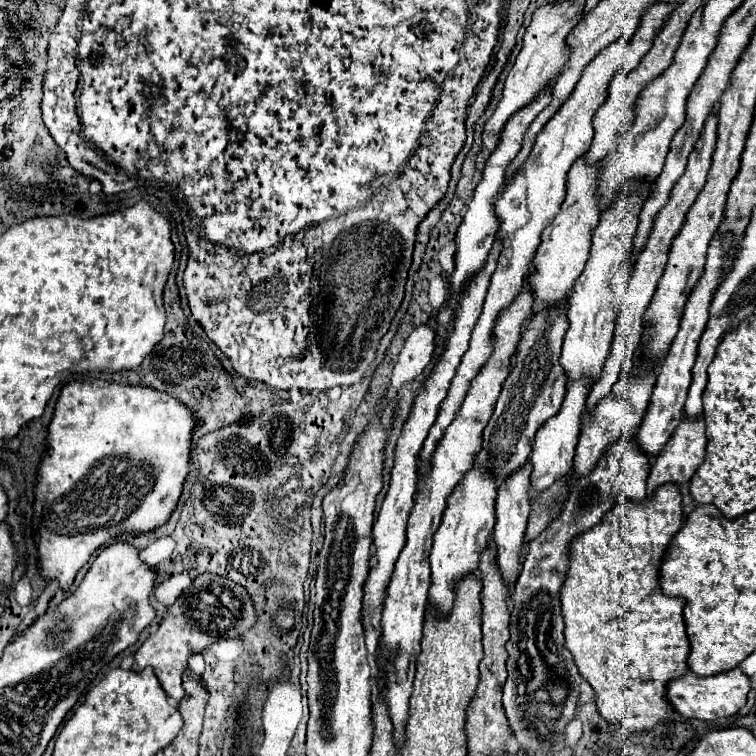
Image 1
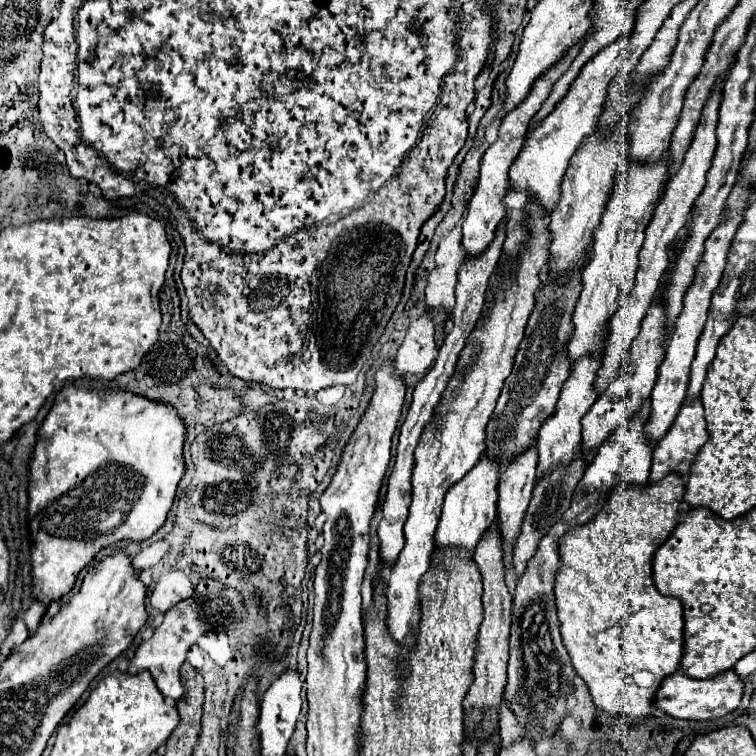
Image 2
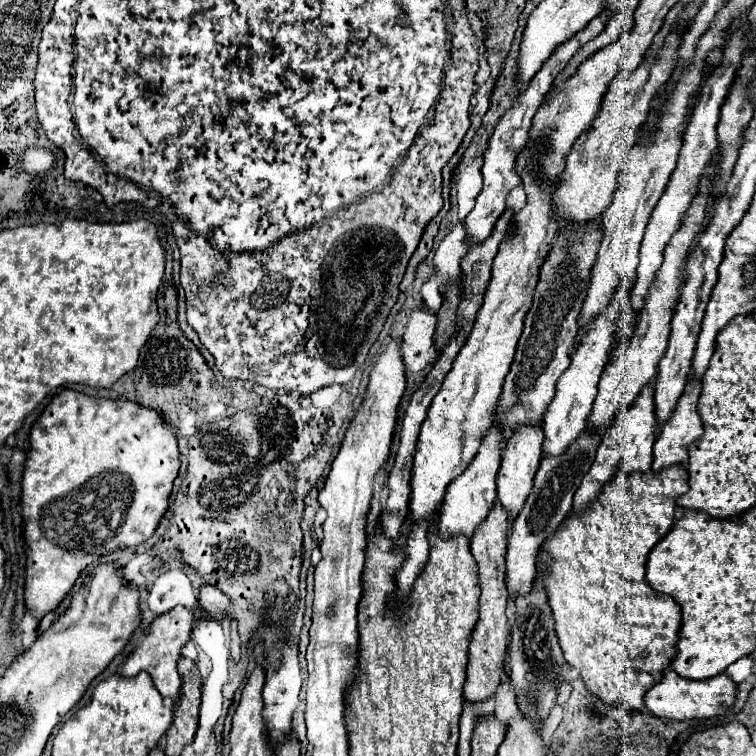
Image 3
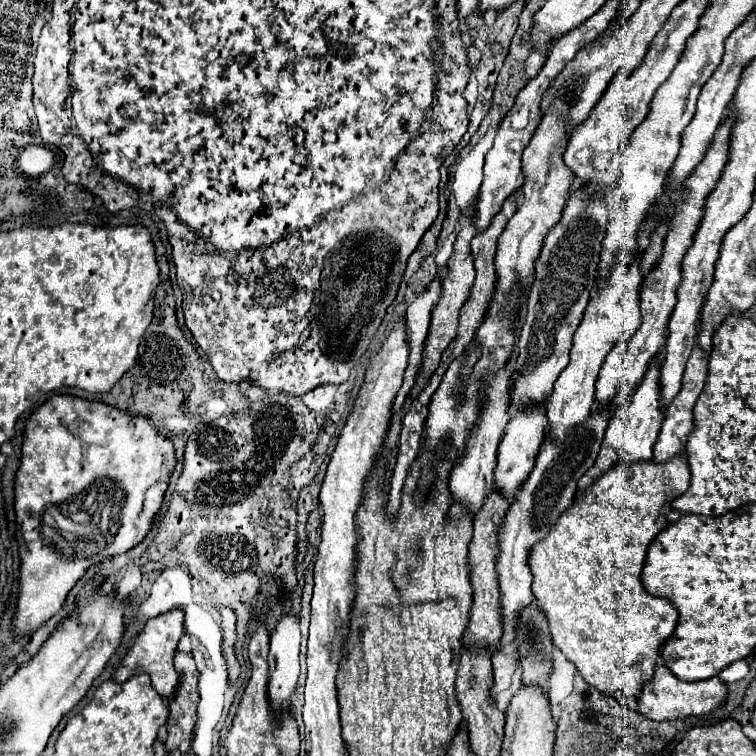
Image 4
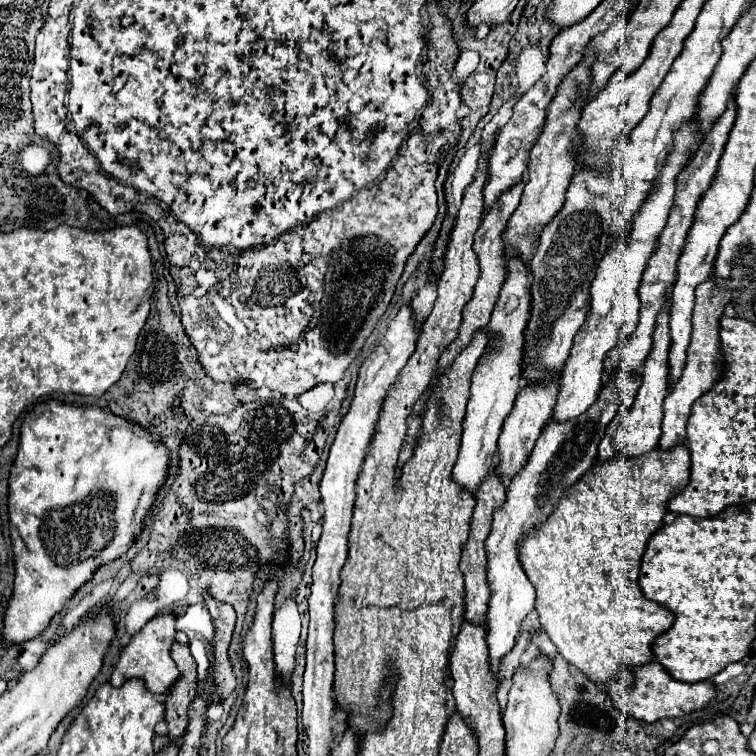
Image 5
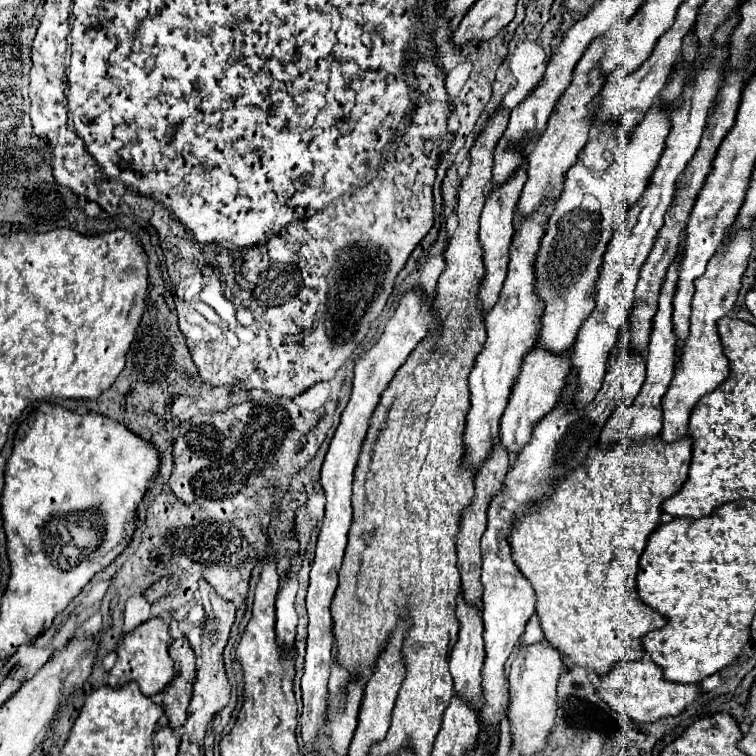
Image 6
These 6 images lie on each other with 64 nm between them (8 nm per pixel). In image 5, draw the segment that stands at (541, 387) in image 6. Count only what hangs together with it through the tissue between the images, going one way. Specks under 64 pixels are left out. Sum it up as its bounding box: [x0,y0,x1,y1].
[494,380,556,482]

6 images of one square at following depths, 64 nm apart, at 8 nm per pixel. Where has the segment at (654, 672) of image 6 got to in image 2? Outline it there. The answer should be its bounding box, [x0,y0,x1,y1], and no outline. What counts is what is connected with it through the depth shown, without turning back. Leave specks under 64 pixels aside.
[656,670,744,720]

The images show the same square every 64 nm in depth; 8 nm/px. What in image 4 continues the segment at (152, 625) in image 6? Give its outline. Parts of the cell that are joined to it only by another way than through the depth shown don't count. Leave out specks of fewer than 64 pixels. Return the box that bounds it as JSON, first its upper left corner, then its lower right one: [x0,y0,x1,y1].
[114,608,184,698]

